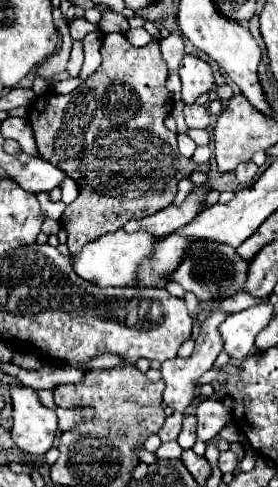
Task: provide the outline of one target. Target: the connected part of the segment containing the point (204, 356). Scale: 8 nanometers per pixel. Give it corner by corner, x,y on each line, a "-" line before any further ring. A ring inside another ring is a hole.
215,311
215,313
209,315
209,319
207,319
207,321
203,323
203,327
201,327
199,337
195,339
195,351
193,351
191,357
187,357
187,359
179,359
179,357
177,357
177,359
165,361
165,363
161,365
161,375
163,375
163,381
165,381
163,401
165,401
173,411
181,411
181,413
183,413
183,411
191,405
191,401
193,401
193,397
195,397
195,391
197,391
197,385
195,385
197,377
201,377
205,371
209,371
209,369
213,367
213,361
215,361
217,355
221,353
223,341
219,341
219,331
217,331
217,327
219,327
219,323
223,321
223,317
227,317
225,311

